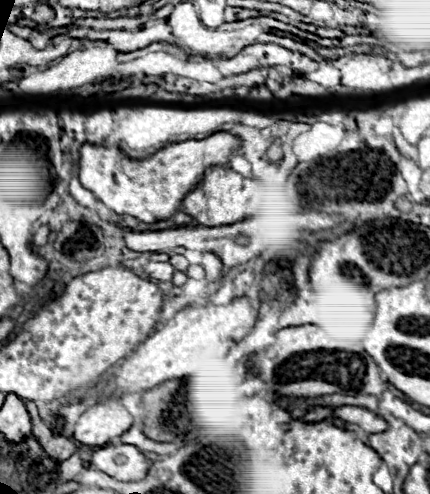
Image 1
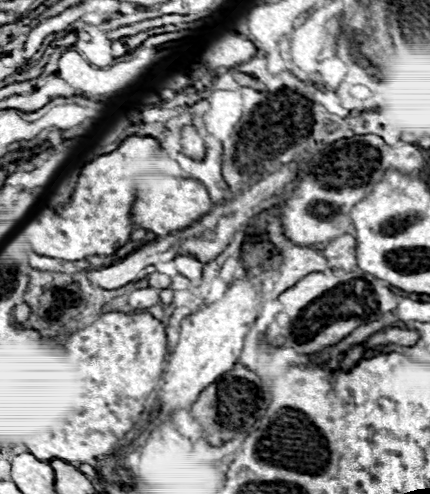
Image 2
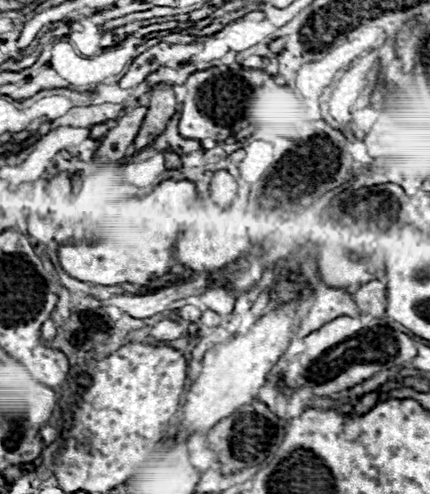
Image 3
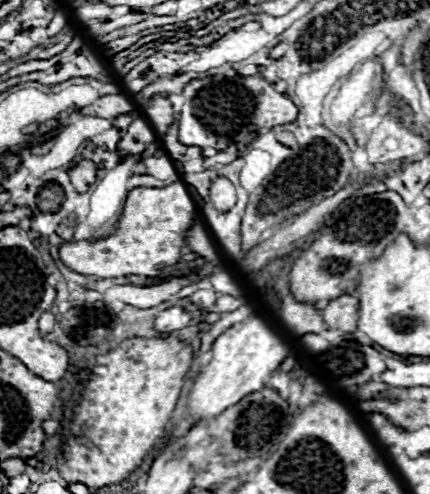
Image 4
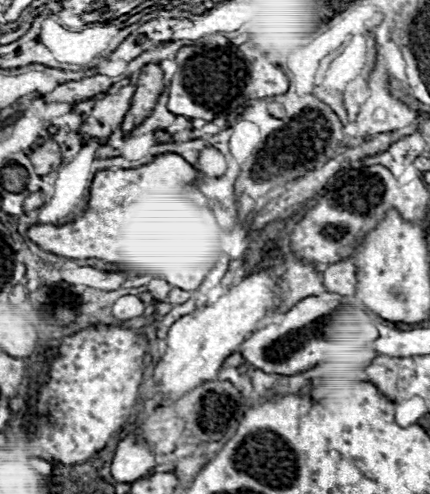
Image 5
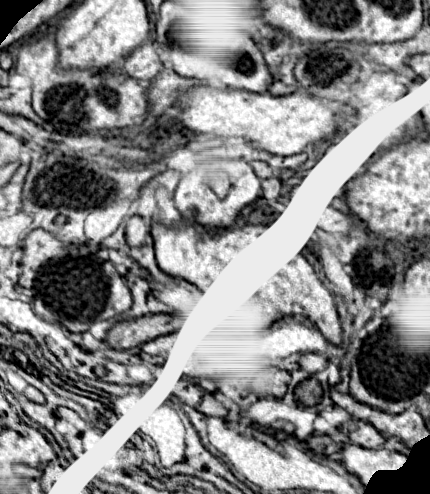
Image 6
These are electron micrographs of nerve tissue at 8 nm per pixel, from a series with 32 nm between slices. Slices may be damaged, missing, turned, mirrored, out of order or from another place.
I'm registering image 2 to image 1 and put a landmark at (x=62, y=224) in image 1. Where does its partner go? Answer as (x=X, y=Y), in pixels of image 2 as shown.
(x=36, y=298)

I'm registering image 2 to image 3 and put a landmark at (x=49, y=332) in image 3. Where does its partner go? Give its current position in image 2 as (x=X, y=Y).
(x=24, y=310)

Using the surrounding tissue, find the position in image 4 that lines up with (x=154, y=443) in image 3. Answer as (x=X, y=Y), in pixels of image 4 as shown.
(x=151, y=438)

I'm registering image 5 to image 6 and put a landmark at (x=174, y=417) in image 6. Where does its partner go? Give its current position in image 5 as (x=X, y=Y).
(x=77, y=61)

